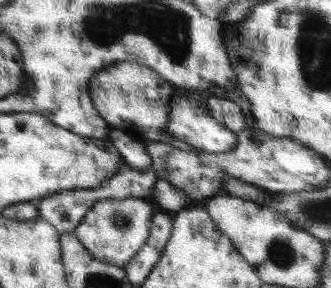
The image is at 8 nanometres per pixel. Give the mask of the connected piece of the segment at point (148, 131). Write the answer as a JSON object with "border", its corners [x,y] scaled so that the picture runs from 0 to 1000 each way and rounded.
{"border":[[[366,212],[323,240],[305,240],[269,281],[269,333],[281,372],[335,441],[381,458],[432,500],[450,490],[492,490],[535,517],[607,531],[607,514],[489,462],[511,420],[511,385],[517,385],[511,358],[523,330],[520,292],[444,226],[411,212]]]}

